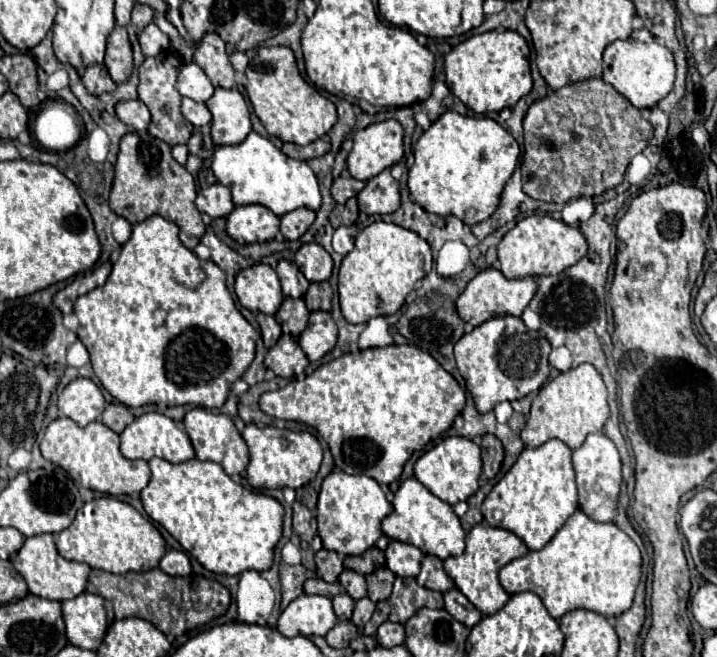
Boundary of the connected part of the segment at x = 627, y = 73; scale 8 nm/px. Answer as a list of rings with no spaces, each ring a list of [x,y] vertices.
[[[645,28],[635,30],[627,40],[615,40],[603,52],[603,80],[623,94],[635,108],[653,108],[673,90],[675,62],[667,46],[661,46]]]

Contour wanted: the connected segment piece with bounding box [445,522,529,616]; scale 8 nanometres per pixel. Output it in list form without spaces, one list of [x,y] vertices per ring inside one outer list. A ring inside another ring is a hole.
[[[481,522],[481,524],[473,526],[471,532],[467,534],[465,552],[461,556],[445,560],[445,572],[451,576],[455,586],[467,596],[467,600],[483,616],[491,616],[497,610],[501,610],[505,606],[505,602],[509,600],[509,594],[505,596],[505,590],[499,584],[499,570],[505,564],[509,564],[511,560],[525,556],[527,552],[529,552],[529,548],[525,546],[525,542],[521,538],[517,538],[513,532],[503,530],[503,528],[493,528],[485,522]]]

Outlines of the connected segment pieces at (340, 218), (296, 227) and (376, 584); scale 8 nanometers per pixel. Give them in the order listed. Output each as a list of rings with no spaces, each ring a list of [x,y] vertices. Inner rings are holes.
[[[353,197],[347,201],[347,204],[336,205],[329,216],[333,228],[339,228],[339,226],[351,226],[355,224],[359,217],[359,208],[357,198]]]
[[[307,208],[287,212],[285,216],[281,216],[281,234],[285,236],[285,240],[299,240],[309,230],[313,220],[315,212],[309,212]]]
[[[379,568],[373,574],[367,574],[367,590],[369,590],[369,598],[373,602],[379,600],[387,600],[391,596],[391,588],[395,582],[395,574],[389,572],[389,568]]]

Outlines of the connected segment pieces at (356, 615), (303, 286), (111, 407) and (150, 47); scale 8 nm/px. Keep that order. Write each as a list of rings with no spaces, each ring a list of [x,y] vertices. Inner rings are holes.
[[[361,598],[361,600],[357,600],[355,610],[353,610],[353,618],[351,618],[353,624],[355,624],[357,628],[363,628],[363,626],[371,620],[373,610],[375,610],[375,604],[373,604],[369,598]]]
[[[281,260],[277,266],[277,276],[281,280],[281,288],[285,298],[303,298],[309,282],[305,280],[305,276],[299,272],[299,268],[287,260]]]
[[[107,404],[105,412],[103,412],[103,416],[101,416],[101,422],[103,422],[105,426],[109,426],[113,432],[119,434],[127,424],[133,422],[133,414],[131,414],[129,408],[123,406],[123,404]]]
[[[151,22],[141,34],[139,34],[139,44],[145,56],[157,56],[159,52],[169,48],[169,38],[159,30],[155,22]]]

